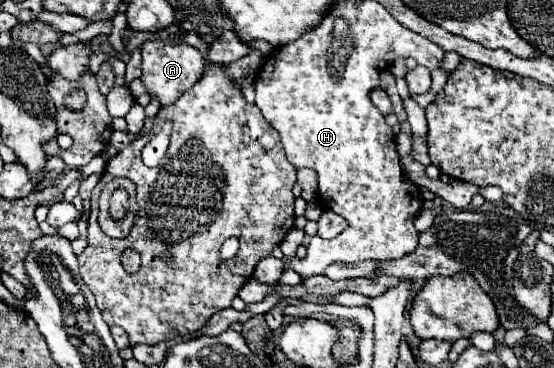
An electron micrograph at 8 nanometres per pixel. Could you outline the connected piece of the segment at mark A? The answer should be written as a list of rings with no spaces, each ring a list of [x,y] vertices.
[[[145,41],[141,45],[141,59],[143,59],[143,75],[141,81],[151,97],[157,97],[161,107],[169,107],[177,101],[179,95],[183,95],[187,89],[191,89],[201,75],[205,73],[205,59],[201,53],[187,45],[187,43],[171,43],[171,41]]]

